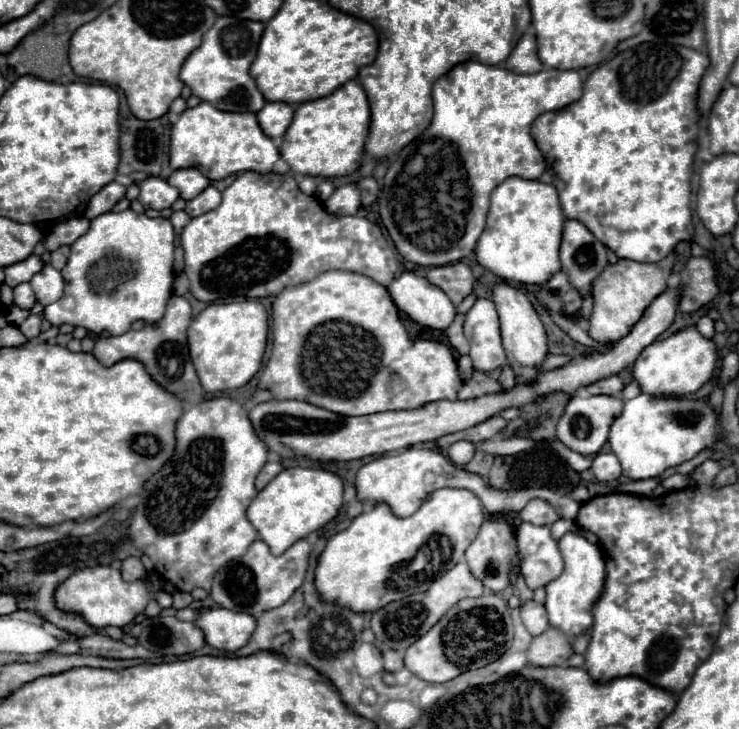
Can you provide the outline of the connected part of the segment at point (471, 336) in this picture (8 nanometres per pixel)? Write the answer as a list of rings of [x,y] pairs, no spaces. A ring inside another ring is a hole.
[[[476,299],[464,319],[464,335],[470,341],[470,357],[476,371],[494,371],[506,365],[500,339],[500,321],[492,299]]]

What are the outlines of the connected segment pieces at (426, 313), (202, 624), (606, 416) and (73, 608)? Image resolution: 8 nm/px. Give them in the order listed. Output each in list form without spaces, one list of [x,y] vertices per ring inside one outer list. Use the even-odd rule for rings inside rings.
[[[406,271],[402,275],[388,287],[396,307],[422,327],[448,329],[456,317],[456,309],[444,291],[414,273]]]
[[[202,607],[198,613],[194,623],[204,633],[206,643],[222,651],[238,651],[256,629],[256,621],[248,613],[232,613],[222,607]]]
[[[574,395],[568,401],[564,415],[556,425],[556,437],[572,451],[578,451],[582,455],[596,455],[602,449],[602,445],[606,443],[608,429],[610,429],[612,421],[620,415],[622,407],[624,407],[624,401],[620,397],[612,397],[612,395],[580,397],[580,395]]]
[[[98,565],[98,567],[86,567],[78,569],[72,573],[54,593],[56,607],[64,613],[76,613],[86,619],[94,629],[104,629],[110,625],[116,627],[126,627],[138,613],[144,611],[150,591],[144,581],[132,581],[126,583],[120,577],[118,569],[112,569],[108,565]]]

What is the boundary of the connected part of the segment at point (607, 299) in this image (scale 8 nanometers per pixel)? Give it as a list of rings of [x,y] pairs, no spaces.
[[[670,253],[658,263],[636,263],[620,259],[616,265],[608,265],[608,269],[604,269],[604,273],[592,285],[594,309],[590,315],[590,337],[606,345],[614,345],[622,337],[626,337],[634,323],[642,317],[644,309],[666,289],[666,281],[674,267],[674,261],[676,257],[674,253]]]

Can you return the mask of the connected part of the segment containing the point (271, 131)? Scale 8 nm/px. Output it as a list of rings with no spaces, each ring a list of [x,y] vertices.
[[[266,103],[264,109],[256,113],[262,131],[270,139],[278,139],[284,135],[284,131],[292,121],[292,115],[294,115],[294,109],[288,103]]]

